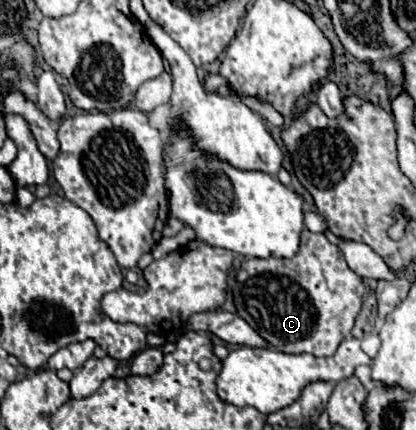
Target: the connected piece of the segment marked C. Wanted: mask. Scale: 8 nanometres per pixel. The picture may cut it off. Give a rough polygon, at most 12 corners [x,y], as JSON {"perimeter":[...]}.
{"perimeter":[[325,234],[247,258],[237,314],[287,354],[331,356],[365,294]]}

